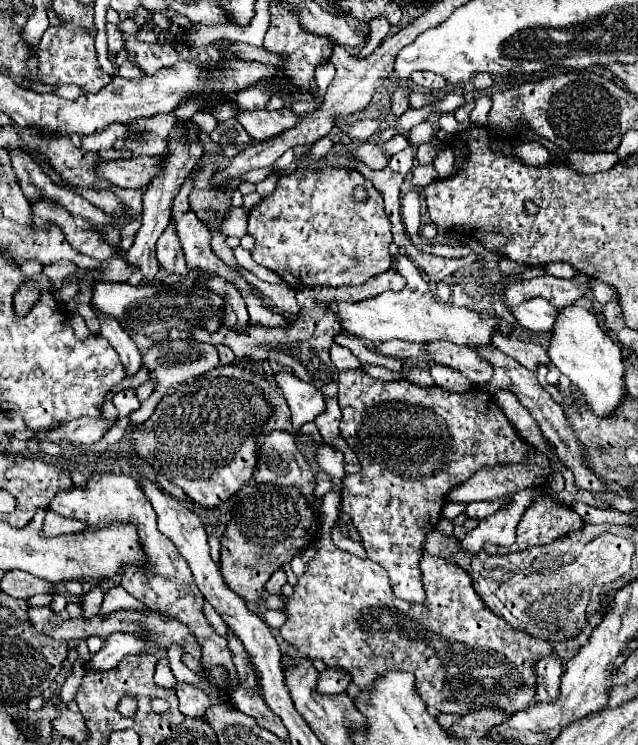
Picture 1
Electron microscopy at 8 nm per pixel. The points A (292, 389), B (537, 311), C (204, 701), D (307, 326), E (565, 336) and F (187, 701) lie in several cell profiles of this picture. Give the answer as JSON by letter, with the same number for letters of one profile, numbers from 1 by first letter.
{"A":1,"B":2,"C":3,"D":4,"E":5,"F":3}

